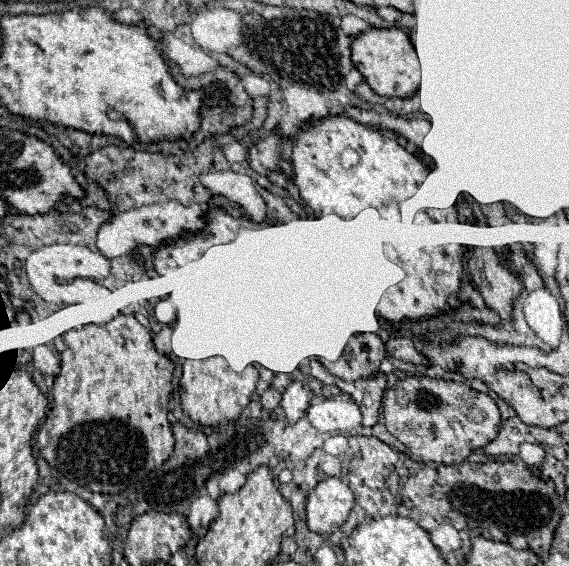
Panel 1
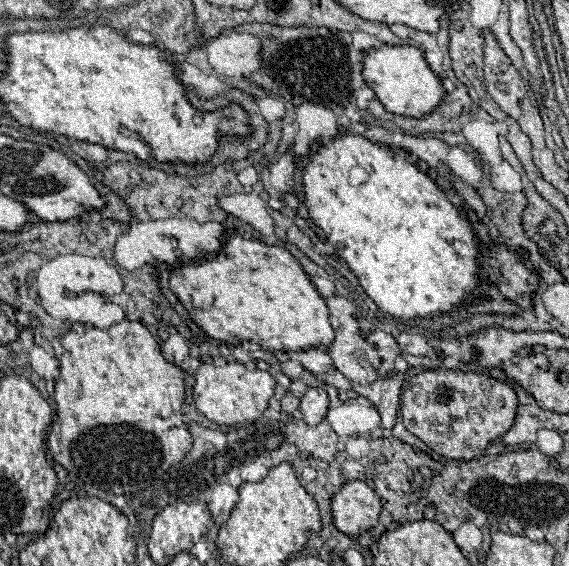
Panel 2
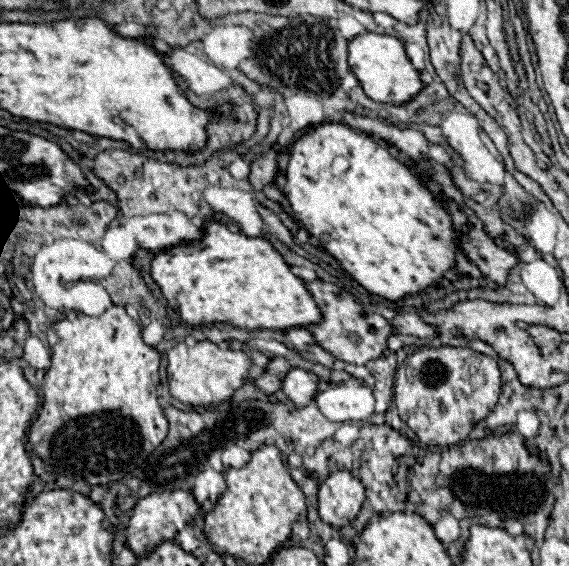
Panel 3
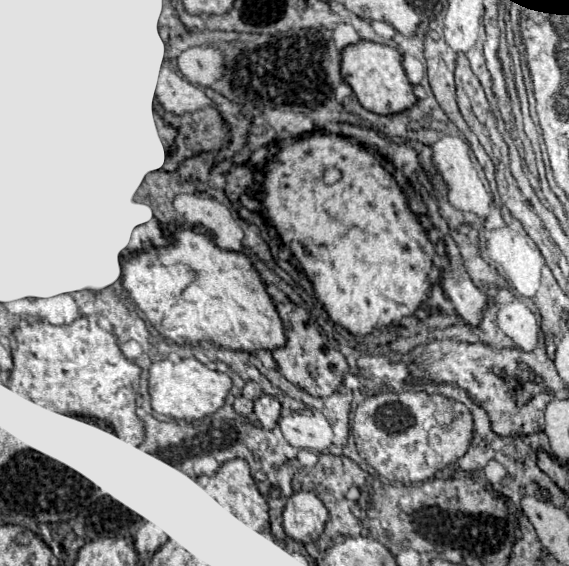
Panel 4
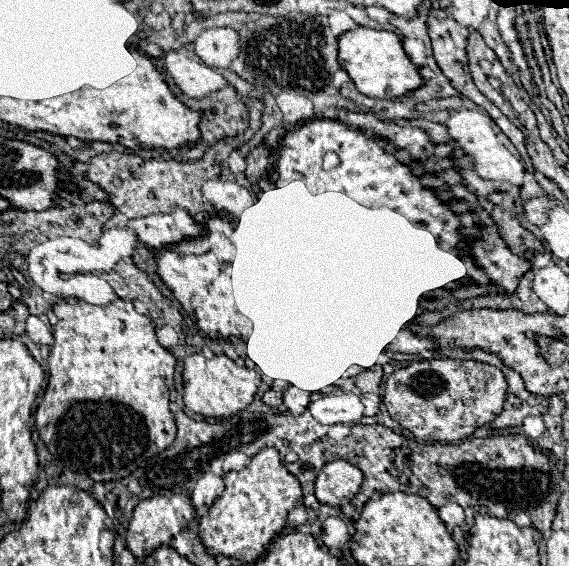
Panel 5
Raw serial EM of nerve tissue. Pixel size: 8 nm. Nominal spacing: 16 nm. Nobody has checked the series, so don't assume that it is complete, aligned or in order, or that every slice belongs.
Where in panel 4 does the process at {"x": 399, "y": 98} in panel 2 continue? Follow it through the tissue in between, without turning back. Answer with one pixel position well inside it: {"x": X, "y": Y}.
{"x": 375, "y": 72}

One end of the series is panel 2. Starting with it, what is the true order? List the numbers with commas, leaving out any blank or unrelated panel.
2, 1, 3, 5, 4

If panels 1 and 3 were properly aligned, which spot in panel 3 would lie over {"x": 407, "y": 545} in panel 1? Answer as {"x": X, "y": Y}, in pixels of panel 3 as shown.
{"x": 413, "y": 540}

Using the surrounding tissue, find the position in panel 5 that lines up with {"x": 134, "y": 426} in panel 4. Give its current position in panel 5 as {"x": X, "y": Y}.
{"x": 165, "y": 423}

